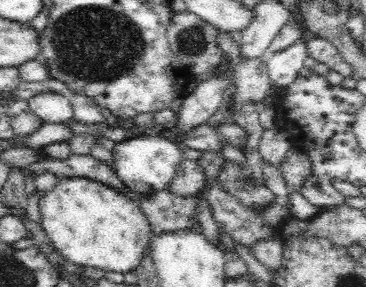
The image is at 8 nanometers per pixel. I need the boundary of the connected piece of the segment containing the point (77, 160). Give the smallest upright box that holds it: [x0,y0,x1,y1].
[29,153,151,202]

